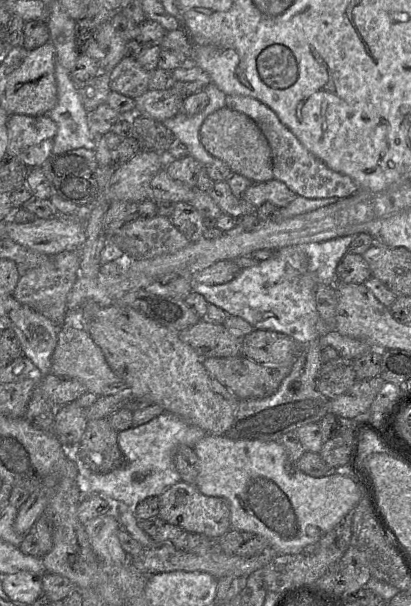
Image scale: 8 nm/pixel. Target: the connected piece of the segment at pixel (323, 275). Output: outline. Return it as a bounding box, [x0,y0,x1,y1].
[192,235,357,346]

